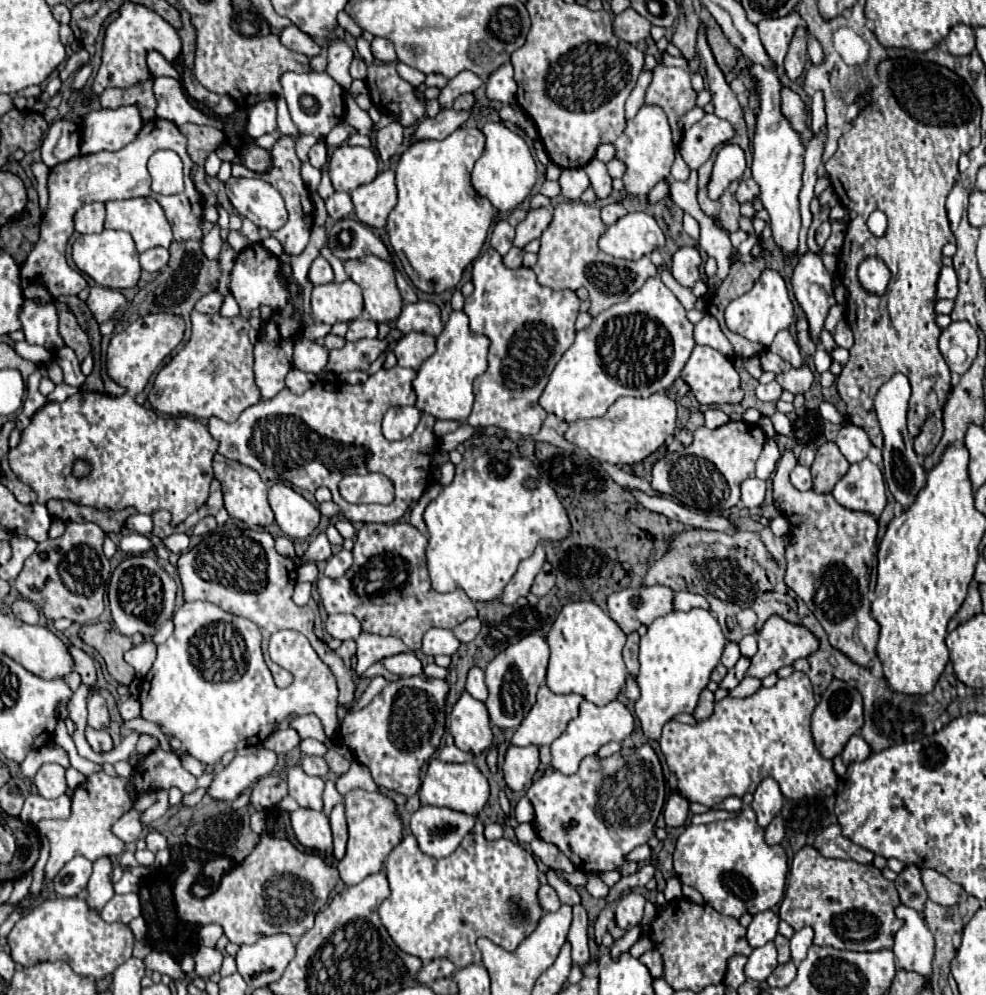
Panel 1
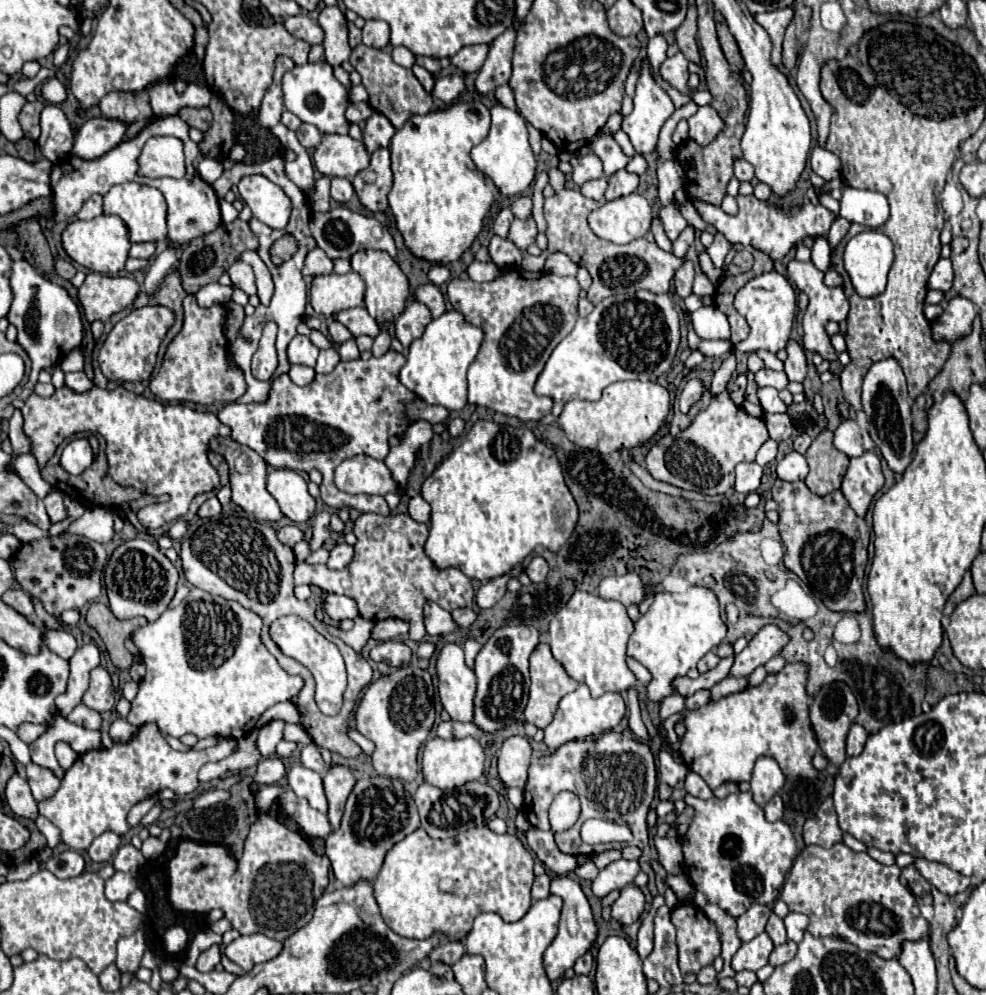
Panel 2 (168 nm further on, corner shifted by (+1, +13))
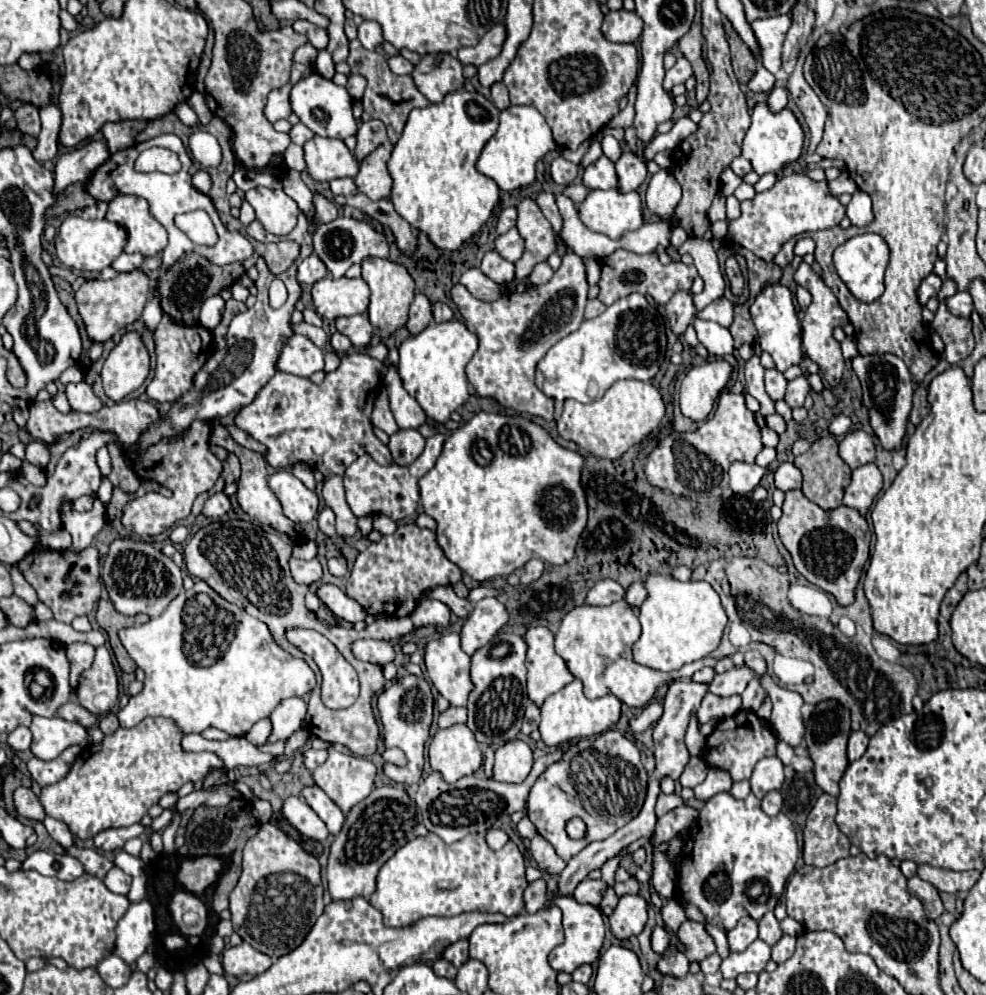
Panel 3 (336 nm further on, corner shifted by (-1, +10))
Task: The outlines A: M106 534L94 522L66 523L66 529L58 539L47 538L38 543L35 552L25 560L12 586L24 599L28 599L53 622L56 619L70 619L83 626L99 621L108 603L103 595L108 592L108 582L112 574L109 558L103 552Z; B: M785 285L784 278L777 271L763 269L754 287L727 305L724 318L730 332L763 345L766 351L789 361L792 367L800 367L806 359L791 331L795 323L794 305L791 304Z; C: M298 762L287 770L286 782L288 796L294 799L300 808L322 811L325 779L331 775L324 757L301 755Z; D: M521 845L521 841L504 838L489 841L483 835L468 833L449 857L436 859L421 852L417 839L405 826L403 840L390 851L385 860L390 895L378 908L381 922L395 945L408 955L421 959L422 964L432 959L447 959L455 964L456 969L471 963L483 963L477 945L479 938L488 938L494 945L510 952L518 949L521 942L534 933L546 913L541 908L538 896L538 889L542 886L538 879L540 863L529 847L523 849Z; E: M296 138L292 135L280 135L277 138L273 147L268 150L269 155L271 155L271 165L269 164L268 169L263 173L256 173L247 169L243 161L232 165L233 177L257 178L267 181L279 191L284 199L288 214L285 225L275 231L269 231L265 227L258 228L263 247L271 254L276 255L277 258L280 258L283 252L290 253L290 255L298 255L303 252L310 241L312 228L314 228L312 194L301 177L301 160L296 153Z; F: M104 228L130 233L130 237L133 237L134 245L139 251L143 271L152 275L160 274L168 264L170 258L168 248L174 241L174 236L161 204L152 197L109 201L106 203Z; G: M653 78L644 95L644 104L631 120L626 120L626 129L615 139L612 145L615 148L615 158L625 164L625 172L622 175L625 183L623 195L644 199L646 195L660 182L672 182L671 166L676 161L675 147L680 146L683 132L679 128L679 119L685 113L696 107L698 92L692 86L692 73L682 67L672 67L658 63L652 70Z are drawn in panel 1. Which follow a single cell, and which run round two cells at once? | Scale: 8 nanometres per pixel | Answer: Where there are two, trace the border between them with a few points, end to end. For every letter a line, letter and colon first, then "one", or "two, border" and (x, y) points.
A: one
B: two, border (790, 329), (783, 328), (766, 348)
C: two, border (298, 761), (308, 774), (320, 776), (324, 779)
D: one
E: two, border (262, 240), (265, 237), (274, 236), (280, 242), (284, 251)
F: two, border (167, 248), (160, 245), (152, 246), (140, 254)
G: two, border (644, 104), (656, 104), (664, 112), (671, 131), (671, 138), (676, 145)

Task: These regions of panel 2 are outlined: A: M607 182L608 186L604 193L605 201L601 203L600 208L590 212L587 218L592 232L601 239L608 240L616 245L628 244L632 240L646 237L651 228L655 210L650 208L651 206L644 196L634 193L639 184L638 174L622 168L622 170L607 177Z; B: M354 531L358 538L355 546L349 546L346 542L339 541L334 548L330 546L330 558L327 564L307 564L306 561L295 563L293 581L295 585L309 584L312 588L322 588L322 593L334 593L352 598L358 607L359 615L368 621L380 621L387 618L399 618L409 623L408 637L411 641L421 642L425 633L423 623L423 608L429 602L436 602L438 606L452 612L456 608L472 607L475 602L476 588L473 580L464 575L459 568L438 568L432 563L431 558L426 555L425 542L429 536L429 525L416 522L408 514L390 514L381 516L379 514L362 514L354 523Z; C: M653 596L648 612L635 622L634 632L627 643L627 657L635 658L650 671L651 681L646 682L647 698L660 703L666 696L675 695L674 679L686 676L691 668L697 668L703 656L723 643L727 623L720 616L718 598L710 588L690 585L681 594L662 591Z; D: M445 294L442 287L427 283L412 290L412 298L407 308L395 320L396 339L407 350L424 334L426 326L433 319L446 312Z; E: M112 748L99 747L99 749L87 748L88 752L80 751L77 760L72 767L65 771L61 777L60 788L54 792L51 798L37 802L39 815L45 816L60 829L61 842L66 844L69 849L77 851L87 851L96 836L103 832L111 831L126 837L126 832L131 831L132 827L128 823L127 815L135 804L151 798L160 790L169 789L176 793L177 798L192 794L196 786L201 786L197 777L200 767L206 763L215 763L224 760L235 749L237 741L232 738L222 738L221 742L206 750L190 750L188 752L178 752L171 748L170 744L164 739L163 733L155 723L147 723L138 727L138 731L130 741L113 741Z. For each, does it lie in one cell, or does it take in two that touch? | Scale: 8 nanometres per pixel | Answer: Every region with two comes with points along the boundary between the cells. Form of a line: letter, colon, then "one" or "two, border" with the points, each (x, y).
A: two, border (633, 193), (620, 195), (605, 201)
B: two, border (353, 546), (352, 558), (344, 567), (341, 569), (330, 569), (325, 565)
C: one
D: two, border (411, 300), (421, 302), (433, 318)
E: one

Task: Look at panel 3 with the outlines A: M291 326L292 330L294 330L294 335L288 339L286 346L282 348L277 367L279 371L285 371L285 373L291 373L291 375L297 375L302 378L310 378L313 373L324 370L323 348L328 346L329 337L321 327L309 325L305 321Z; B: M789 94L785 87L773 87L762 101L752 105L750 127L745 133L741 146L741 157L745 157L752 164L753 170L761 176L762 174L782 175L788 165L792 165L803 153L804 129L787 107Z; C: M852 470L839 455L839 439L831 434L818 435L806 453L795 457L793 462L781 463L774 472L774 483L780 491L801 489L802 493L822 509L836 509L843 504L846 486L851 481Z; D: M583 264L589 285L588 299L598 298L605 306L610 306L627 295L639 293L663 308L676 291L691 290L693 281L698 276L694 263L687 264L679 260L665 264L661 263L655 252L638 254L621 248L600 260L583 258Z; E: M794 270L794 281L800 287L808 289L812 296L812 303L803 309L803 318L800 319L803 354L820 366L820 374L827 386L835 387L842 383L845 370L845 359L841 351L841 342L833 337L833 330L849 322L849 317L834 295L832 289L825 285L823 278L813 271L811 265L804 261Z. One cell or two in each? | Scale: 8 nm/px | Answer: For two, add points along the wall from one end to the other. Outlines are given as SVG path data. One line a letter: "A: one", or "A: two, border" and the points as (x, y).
A: two, border (294, 332), (303, 334), (322, 349)
B: two, border (765, 97), (773, 111), (786, 107)
C: two, border (793, 461), (802, 475), (801, 488)
D: two, border (599, 260), (600, 278), (597, 282), (597, 297)
E: one

